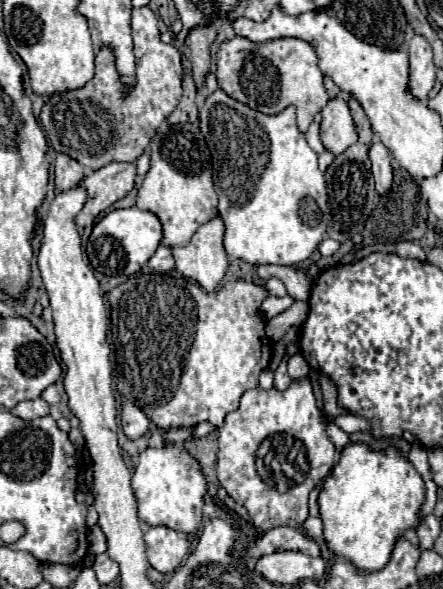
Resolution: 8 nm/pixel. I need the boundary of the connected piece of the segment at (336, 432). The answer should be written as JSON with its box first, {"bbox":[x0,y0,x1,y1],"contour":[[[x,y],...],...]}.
{"bbox":[326,420,350,452],"contour":[[[330,420],[330,424],[328,424],[328,428],[326,428],[326,432],[328,432],[328,438],[332,440],[332,444],[334,444],[334,448],[336,448],[336,452],[342,452],[342,448],[350,442],[350,438],[348,438],[348,434],[346,432],[342,432],[332,420]]]}

